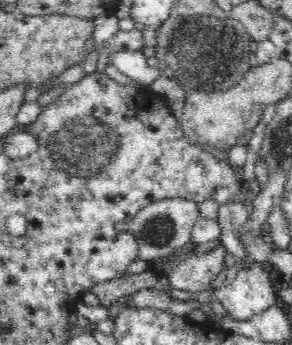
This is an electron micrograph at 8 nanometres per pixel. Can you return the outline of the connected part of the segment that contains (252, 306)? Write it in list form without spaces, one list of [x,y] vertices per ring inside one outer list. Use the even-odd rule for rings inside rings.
[[[253,262],[252,266],[242,268],[235,279],[226,287],[211,289],[209,300],[220,302],[227,316],[233,321],[250,321],[254,315],[263,313],[266,309],[276,305],[276,293],[270,282],[268,273],[262,268],[261,262]]]

